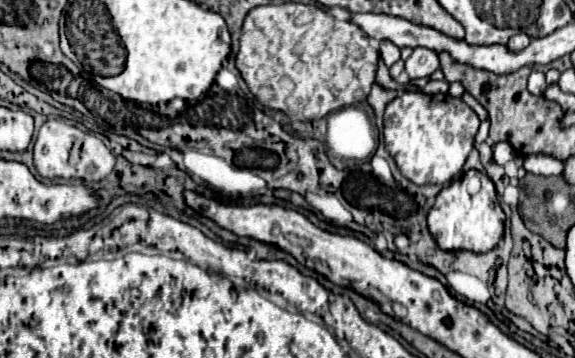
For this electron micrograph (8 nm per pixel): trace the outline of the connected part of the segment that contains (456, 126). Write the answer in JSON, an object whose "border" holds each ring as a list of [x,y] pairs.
{"border":[[[406,90],[386,106],[382,134],[384,146],[402,176],[414,184],[446,184],[462,172],[462,166],[474,146],[478,126],[480,118],[460,98],[450,94],[430,96],[420,90]]]}

